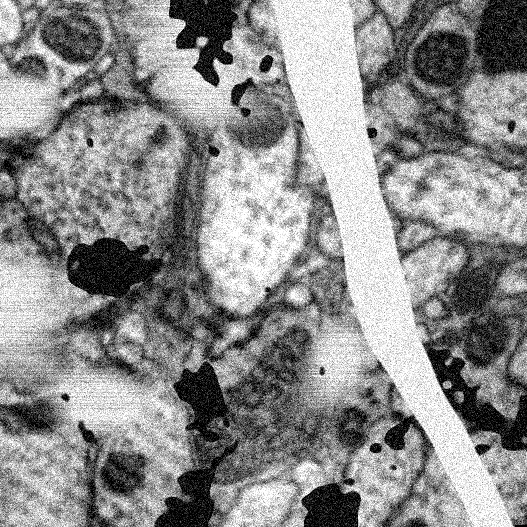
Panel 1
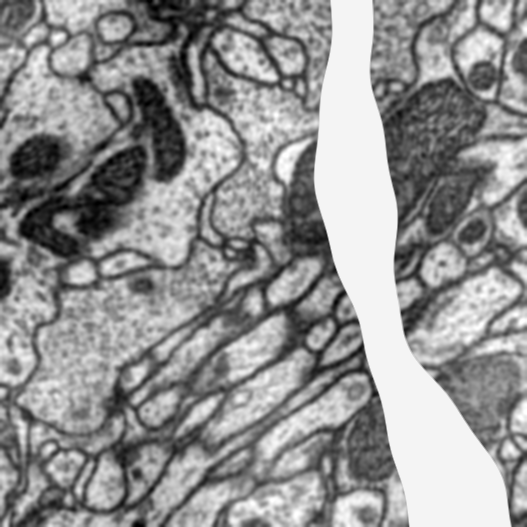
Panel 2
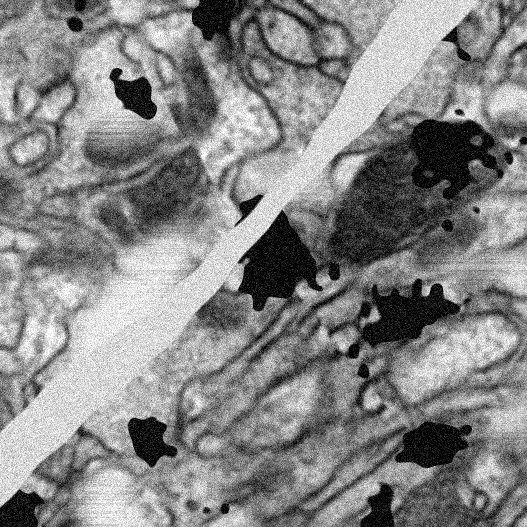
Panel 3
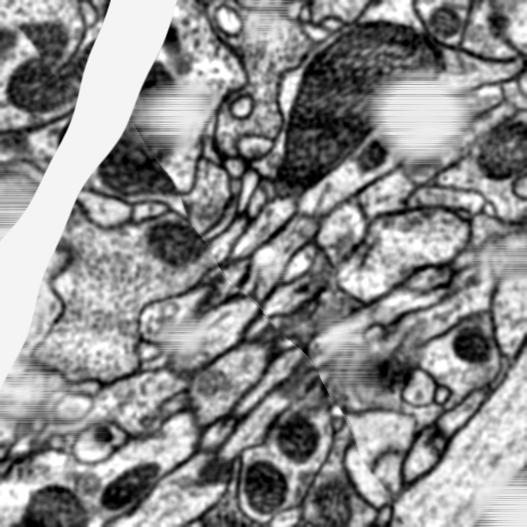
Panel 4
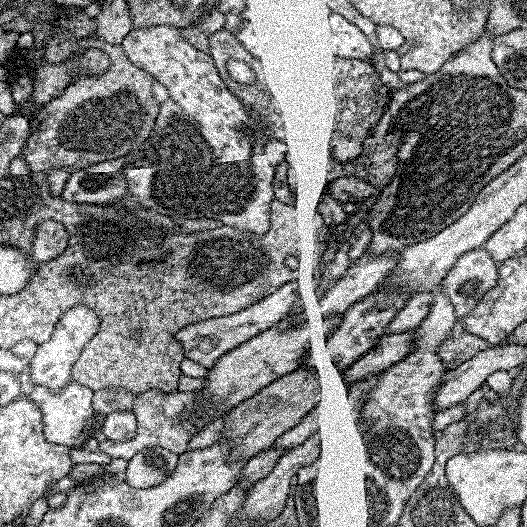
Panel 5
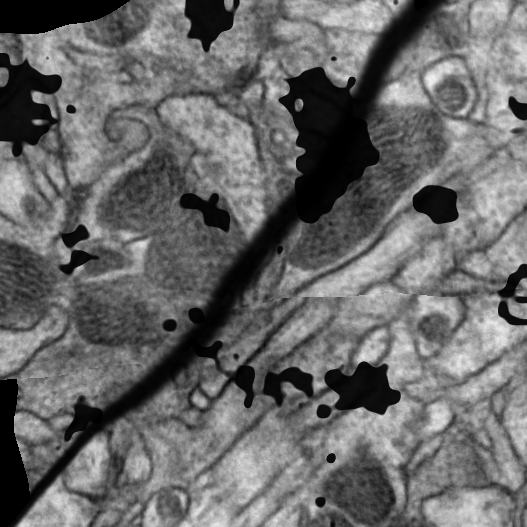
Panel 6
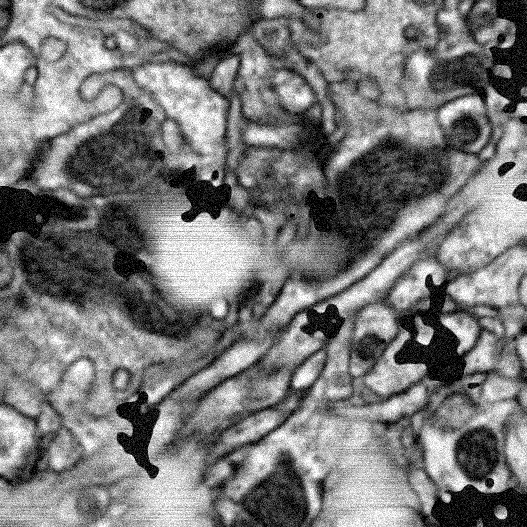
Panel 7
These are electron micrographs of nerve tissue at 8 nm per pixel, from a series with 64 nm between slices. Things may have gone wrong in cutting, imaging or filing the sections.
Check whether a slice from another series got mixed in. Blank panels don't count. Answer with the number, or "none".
1

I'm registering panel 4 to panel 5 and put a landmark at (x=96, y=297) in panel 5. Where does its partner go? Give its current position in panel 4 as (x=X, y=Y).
(x=56, y=276)

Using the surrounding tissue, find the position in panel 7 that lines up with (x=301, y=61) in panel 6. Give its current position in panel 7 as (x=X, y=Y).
(x=277, y=38)

